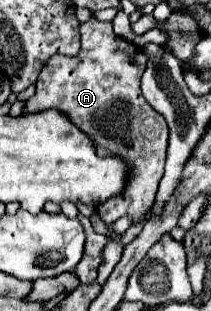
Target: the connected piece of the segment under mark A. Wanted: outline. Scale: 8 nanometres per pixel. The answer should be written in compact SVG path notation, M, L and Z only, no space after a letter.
M91 17L81 25L81 51L77 57L51 57L37 79L35 95L25 103L23 113L39 113L57 109L75 127L87 133L97 149L97 155L119 155L127 167L127 183L123 193L97 205L97 215L107 223L129 215L133 223L153 207L157 185L163 177L169 127L141 95L141 75L147 67L147 55L137 45L113 33L111 23L101 23Z

